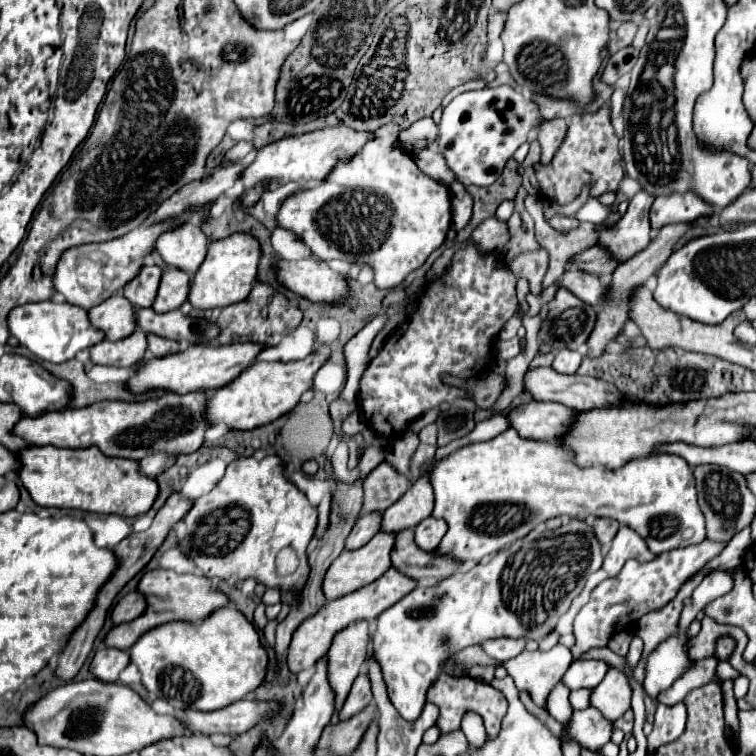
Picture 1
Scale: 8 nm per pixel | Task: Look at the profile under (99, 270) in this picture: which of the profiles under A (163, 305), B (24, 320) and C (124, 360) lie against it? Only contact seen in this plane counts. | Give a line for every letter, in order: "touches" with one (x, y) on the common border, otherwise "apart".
A: apart
B: touches (77, 305)
C: apart

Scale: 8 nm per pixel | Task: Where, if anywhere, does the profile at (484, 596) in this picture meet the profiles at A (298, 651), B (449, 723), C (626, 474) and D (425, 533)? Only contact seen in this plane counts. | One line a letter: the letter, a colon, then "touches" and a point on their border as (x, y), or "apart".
A: touches (396, 602)
B: touches (430, 685)
C: touches (527, 534)
D: apart

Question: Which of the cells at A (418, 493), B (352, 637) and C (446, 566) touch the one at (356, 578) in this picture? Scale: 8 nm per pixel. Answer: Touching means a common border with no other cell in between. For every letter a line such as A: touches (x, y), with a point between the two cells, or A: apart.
A: touches (388, 532)
B: apart
C: touches (390, 550)

